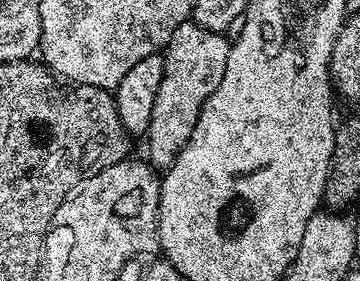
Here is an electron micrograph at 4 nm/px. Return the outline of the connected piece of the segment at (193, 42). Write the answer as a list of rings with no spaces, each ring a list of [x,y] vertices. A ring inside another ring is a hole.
[[[193,21],[173,29],[173,37],[169,37],[167,46],[161,52],[165,61],[165,77],[161,77],[157,101],[153,101],[153,117],[145,136],[145,159],[156,172],[166,172],[168,167],[175,164],[197,125],[205,101],[215,92],[217,85],[221,85],[221,77],[225,77],[225,61],[229,61],[231,48],[227,38],[226,34],[201,29],[201,25]]]

